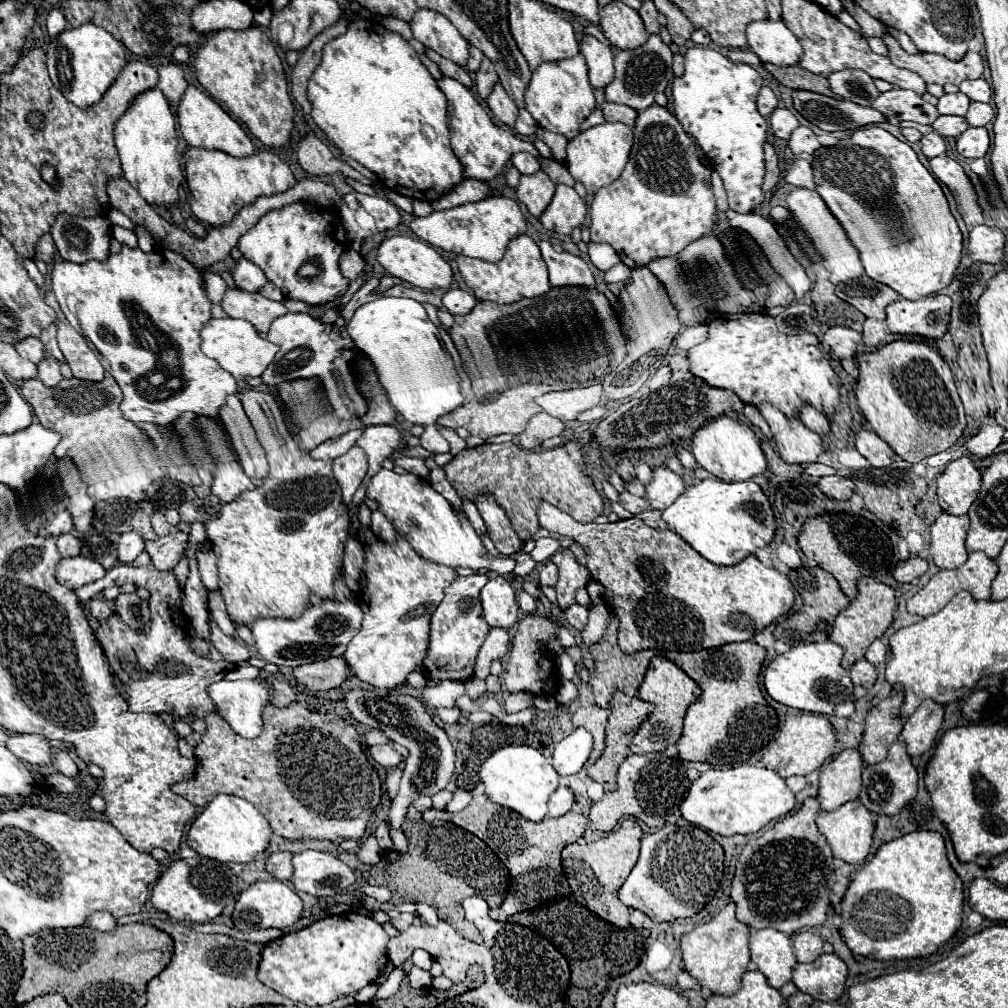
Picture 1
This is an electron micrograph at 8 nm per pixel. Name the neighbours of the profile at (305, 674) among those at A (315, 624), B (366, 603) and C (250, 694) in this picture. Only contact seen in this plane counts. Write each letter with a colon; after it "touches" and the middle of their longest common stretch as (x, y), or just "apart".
A: touches (317, 660)
B: touches (346, 665)
C: apart

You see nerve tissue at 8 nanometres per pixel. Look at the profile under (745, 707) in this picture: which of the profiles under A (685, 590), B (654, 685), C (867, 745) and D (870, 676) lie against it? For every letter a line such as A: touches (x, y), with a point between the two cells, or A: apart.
A: touches (726, 643)
B: touches (689, 704)
C: apart
D: apart

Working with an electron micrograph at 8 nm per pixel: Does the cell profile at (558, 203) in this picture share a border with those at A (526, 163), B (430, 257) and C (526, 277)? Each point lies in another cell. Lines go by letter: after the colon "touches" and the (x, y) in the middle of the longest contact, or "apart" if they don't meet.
A: apart
B: apart
C: apart

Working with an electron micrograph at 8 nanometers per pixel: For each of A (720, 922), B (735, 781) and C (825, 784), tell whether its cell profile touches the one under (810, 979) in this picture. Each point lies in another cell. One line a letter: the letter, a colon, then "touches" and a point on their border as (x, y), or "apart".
A: apart
B: apart
C: apart

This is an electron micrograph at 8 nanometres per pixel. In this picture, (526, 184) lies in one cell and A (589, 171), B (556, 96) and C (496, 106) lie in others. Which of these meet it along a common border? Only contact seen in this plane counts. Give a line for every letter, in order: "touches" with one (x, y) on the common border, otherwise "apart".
A: apart
B: apart
C: apart

